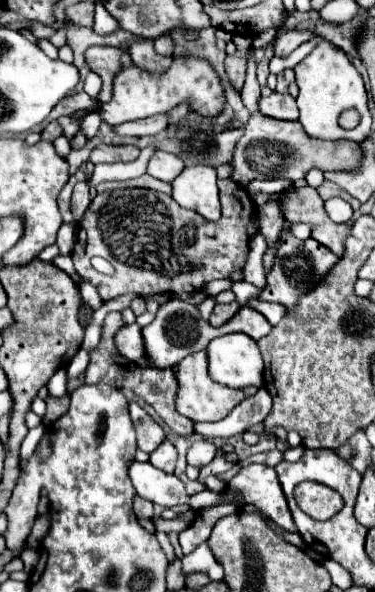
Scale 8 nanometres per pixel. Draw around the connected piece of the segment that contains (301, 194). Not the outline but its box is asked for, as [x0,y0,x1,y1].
[285,185,353,257]

